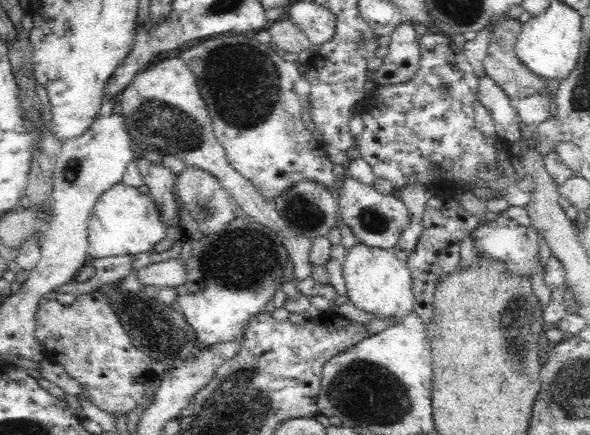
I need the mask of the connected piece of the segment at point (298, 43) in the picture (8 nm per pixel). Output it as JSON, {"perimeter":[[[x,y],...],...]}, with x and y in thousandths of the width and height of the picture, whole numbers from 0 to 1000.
{"perimeter":[[[488,39],[456,53],[449,67],[459,80],[461,103],[486,122],[507,124],[529,103],[520,78]]]}

